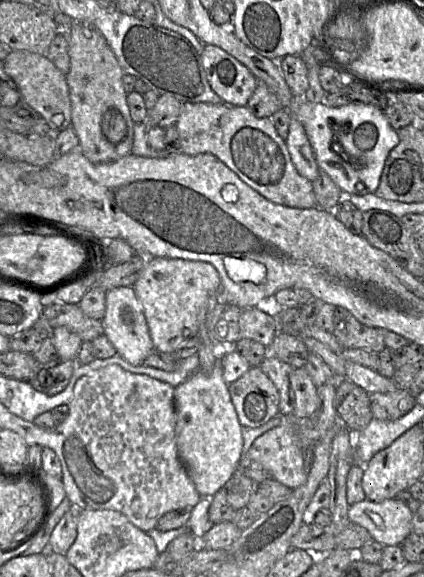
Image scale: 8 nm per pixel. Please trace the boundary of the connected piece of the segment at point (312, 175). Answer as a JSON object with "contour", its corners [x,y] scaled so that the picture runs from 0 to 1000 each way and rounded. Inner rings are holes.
{"contour":[[[686,201],[682,229],[672,246],[700,298],[738,315],[752,302],[752,289],[717,220],[693,201]]]}

